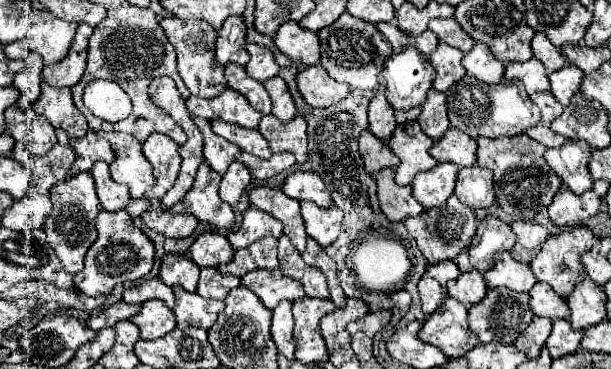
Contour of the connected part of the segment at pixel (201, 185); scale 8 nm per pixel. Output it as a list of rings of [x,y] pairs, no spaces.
[[[206,162],[200,164],[196,172],[194,186],[190,192],[180,200],[172,210],[174,212],[190,212],[198,216],[200,222],[208,222],[218,228],[230,230],[234,226],[234,212],[230,204],[226,204],[218,196],[218,184],[220,184],[220,174],[214,172]]]

